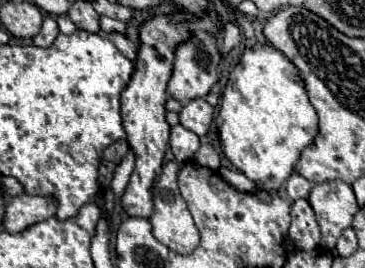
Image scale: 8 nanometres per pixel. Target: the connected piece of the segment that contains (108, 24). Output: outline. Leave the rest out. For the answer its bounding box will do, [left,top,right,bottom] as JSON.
[101,16,127,34]

